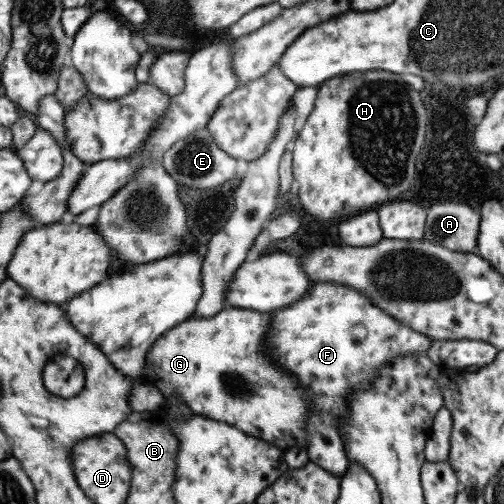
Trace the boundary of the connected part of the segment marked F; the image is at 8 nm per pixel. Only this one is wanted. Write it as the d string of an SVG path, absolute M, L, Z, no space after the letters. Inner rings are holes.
M335 282L315 284L313 292L299 300L299 304L277 312L271 340L267 340L273 350L267 346L267 351L289 372L297 374L311 396L315 396L315 408L309 422L309 446L304 447L308 461L341 476L349 461L336 428L347 414L347 396L369 386L377 378L377 368L381 368L381 364L397 356L424 354L431 340L381 311L364 293ZM321 412L333 416L334 430L331 429L331 418L321 418Z

